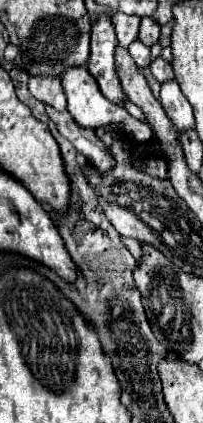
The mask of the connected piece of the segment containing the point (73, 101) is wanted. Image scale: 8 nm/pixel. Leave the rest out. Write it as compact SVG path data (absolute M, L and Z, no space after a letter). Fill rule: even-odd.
M77 67L77 69L67 69L61 77L61 83L63 83L63 91L65 91L65 97L67 97L67 111L71 113L73 121L85 129L97 129L97 127L103 127L103 125L109 125L109 123L121 124L124 128L125 136L135 141L135 143L147 143L151 139L151 131L147 127L146 123L135 119L129 115L123 107L119 105L113 105L111 101L107 101L103 95L101 95L101 89L97 85L97 81L93 79L93 75L87 71L87 67Z

